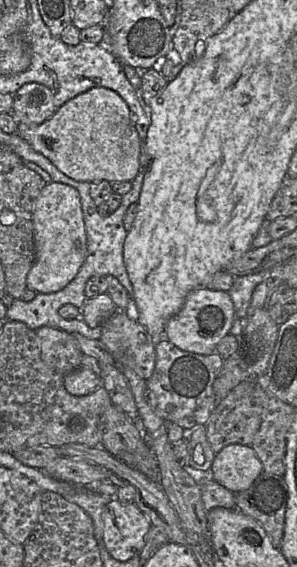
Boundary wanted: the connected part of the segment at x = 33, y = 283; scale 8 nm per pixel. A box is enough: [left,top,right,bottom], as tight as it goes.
[26,182,87,293]

